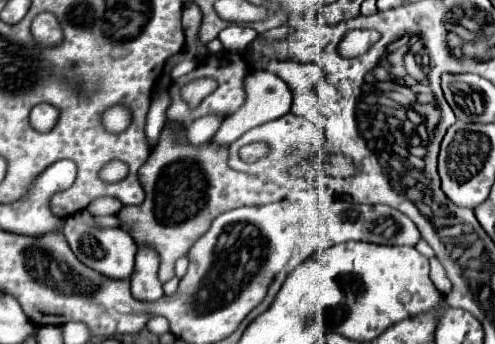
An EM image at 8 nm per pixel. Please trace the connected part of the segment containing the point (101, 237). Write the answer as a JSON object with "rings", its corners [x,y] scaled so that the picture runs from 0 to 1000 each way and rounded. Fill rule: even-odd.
{"rings":[[[152,619],[135,637],[135,654],[127,660],[127,683],[152,735],[152,747],[172,765],[176,776],[192,782],[196,794],[220,805],[220,811],[261,811],[269,799],[269,770],[273,770],[273,741],[277,741],[277,712],[265,695],[261,677],[248,666],[208,666],[196,654],[176,654],[164,642],[164,619]]]}

